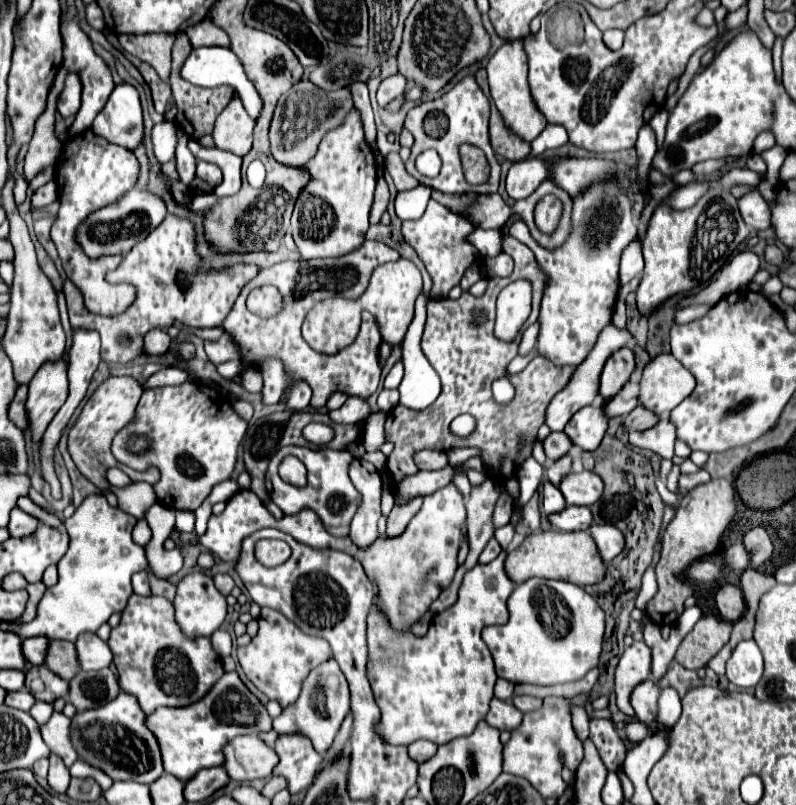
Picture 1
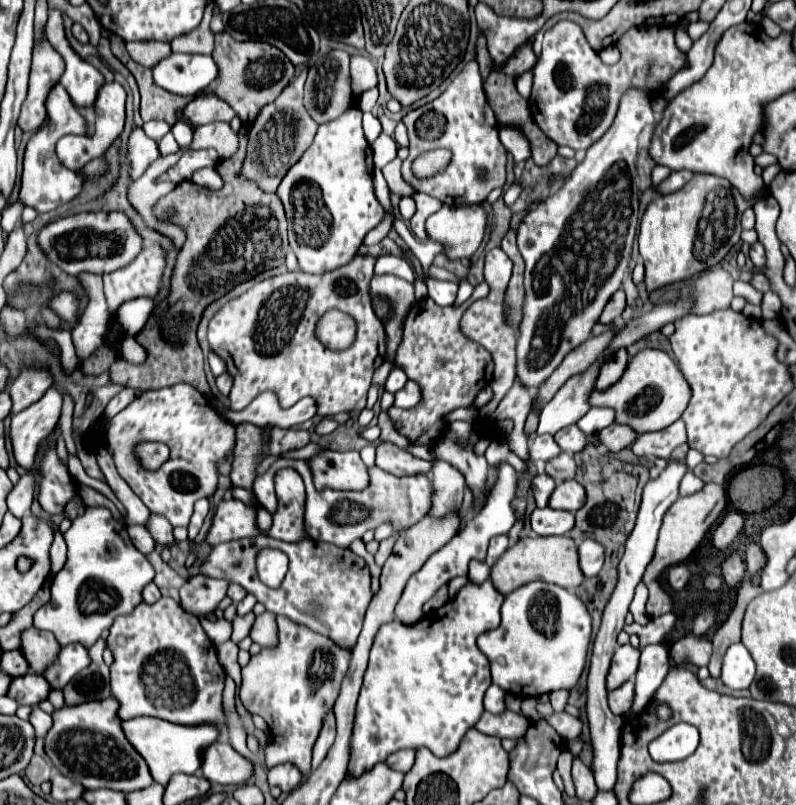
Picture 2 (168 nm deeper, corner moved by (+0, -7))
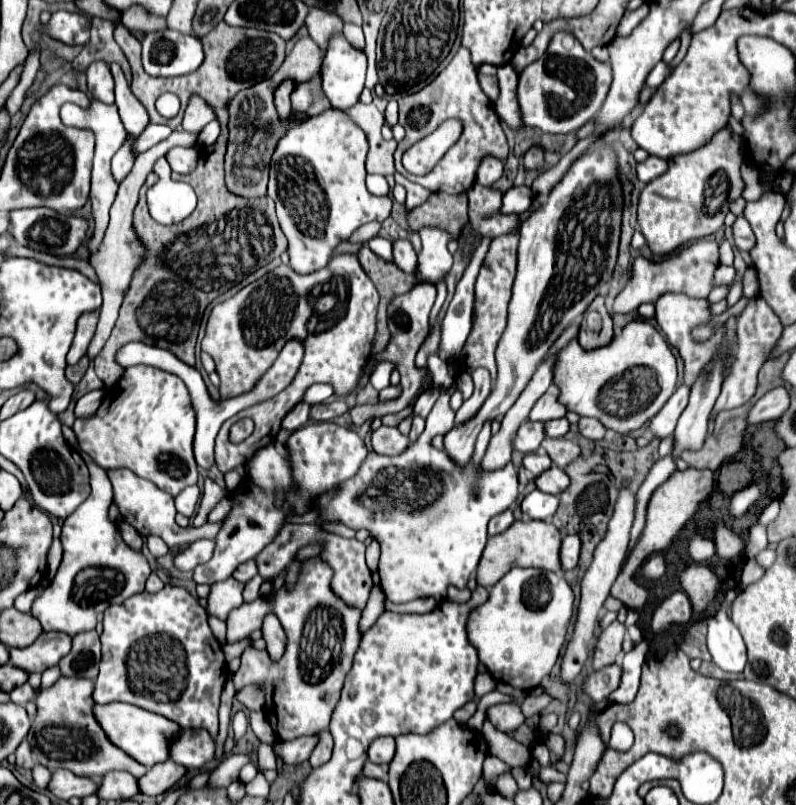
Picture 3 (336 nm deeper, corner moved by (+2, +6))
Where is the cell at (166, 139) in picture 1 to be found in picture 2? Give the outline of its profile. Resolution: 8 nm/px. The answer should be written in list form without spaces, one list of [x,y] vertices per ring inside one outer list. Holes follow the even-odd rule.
[[[136,127],[128,137],[128,151],[126,151],[126,159],[130,163],[130,181],[136,181],[146,171],[146,167],[158,157],[160,157],[158,143],[146,137],[146,133],[140,127]]]

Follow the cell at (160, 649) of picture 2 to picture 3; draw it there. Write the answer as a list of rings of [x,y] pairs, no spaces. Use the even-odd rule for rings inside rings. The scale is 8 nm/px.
[[[164,586],[160,592],[156,594],[150,594],[150,592],[140,592],[140,594],[134,594],[132,598],[128,598],[124,604],[116,606],[108,606],[108,610],[104,612],[104,632],[100,636],[102,640],[102,662],[100,662],[100,674],[96,678],[96,688],[94,688],[94,700],[96,704],[110,704],[110,702],[126,702],[126,704],[134,704],[134,706],[140,706],[144,710],[150,710],[150,712],[156,712],[156,714],[162,714],[170,720],[174,720],[176,724],[180,724],[182,728],[204,728],[212,734],[212,738],[216,738],[218,734],[218,706],[220,706],[220,692],[222,692],[222,686],[226,682],[226,676],[228,676],[228,666],[226,666],[226,660],[224,660],[224,652],[220,648],[220,642],[214,638],[208,622],[206,622],[206,610],[198,604],[196,598],[192,598],[184,588],[180,586]]]

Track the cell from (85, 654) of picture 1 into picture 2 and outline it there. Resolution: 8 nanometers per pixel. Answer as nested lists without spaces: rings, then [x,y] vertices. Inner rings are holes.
[[[72,643],[60,649],[58,657],[46,671],[40,675],[48,681],[50,687],[62,689],[78,671],[82,671],[88,663],[88,649],[84,649],[80,643]]]

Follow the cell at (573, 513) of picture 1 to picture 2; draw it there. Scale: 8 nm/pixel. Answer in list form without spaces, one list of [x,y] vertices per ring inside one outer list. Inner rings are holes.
[[[536,507],[530,515],[530,525],[536,535],[566,535],[574,527],[574,515],[570,511]]]

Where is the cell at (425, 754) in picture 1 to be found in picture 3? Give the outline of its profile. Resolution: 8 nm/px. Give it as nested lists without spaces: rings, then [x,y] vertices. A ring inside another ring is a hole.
[[[392,736],[376,738],[368,748],[368,758],[374,764],[388,764],[392,762],[392,754],[396,754],[396,742]]]

